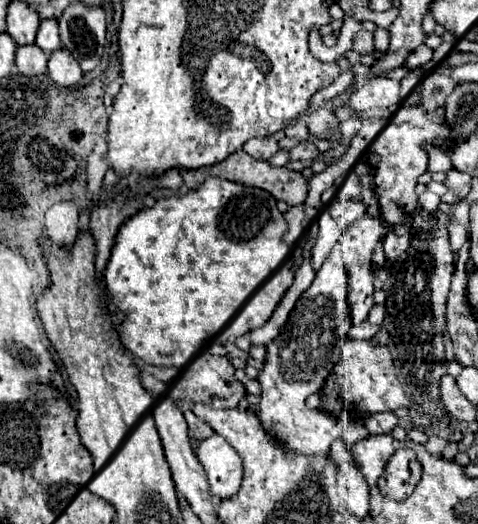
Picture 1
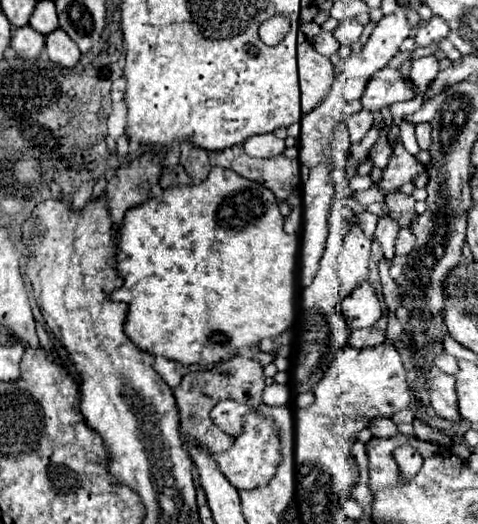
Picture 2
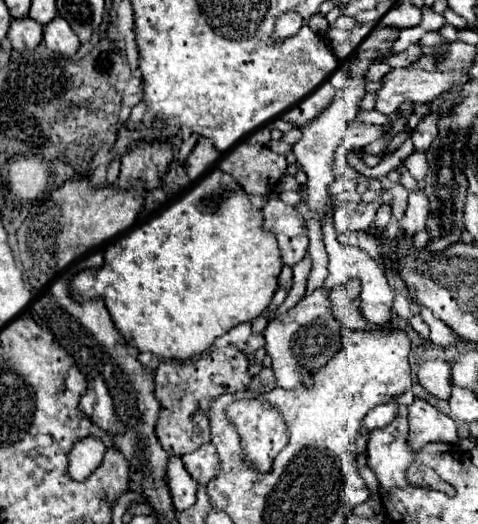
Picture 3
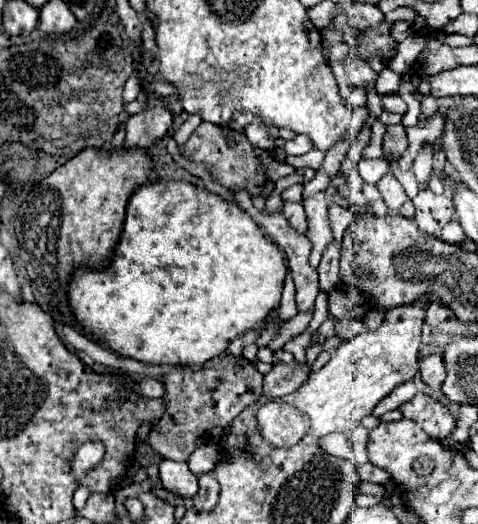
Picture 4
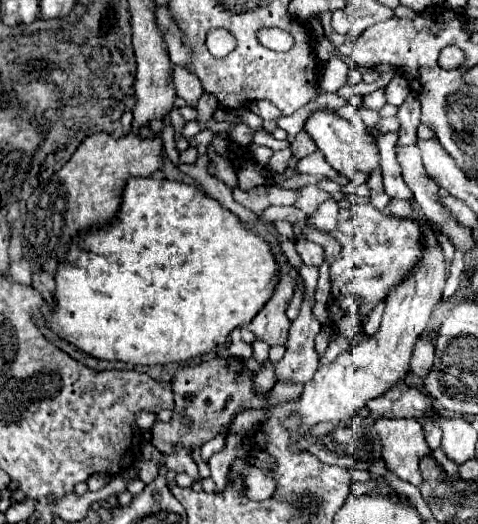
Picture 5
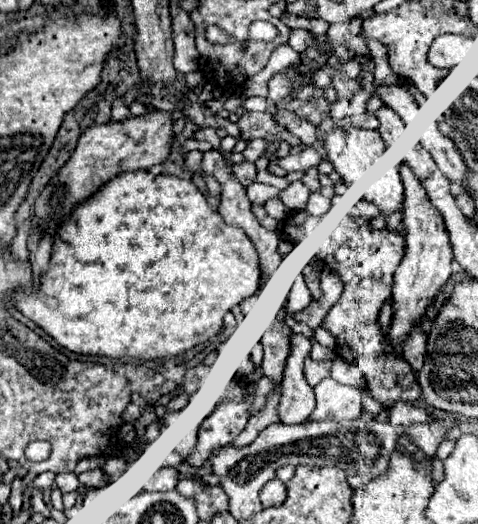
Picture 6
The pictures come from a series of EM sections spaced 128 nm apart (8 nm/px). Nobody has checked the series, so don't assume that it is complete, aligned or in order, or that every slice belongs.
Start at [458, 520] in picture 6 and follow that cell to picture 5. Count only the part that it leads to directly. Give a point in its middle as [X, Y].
[460, 439]

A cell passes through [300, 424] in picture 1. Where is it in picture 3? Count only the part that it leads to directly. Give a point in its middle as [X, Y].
[302, 341]

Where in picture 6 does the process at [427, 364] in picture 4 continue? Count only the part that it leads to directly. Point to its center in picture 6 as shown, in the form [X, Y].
[415, 352]

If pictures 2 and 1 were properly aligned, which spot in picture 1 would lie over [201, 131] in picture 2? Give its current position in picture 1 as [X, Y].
[200, 138]

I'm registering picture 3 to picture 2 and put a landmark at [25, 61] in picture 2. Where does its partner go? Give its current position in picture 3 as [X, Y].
[24, 64]

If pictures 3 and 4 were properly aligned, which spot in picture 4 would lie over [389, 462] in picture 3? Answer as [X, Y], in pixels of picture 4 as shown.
[394, 462]

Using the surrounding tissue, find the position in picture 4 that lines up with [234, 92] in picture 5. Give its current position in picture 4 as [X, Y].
[235, 91]

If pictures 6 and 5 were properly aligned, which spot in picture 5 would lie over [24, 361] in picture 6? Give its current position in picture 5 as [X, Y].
[29, 365]

